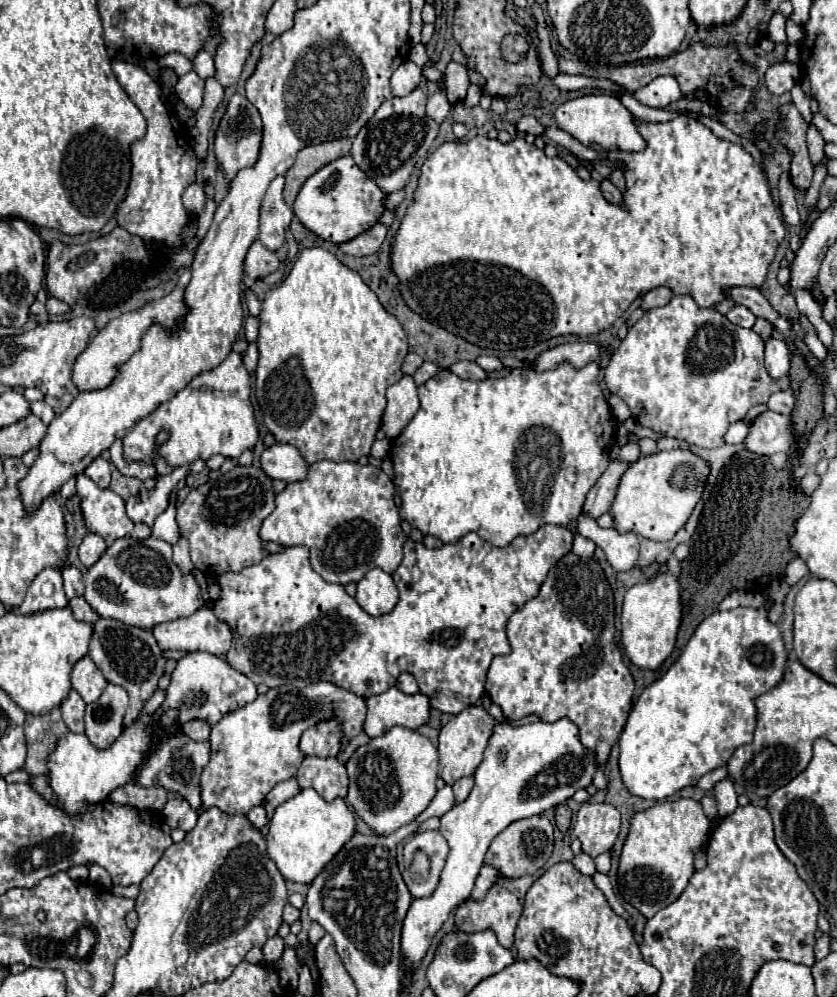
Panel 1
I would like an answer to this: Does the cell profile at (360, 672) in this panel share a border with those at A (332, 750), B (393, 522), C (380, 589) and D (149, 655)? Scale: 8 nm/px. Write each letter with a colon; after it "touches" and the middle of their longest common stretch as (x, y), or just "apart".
A: apart
B: touches (313, 568)
C: touches (382, 614)
D: apart

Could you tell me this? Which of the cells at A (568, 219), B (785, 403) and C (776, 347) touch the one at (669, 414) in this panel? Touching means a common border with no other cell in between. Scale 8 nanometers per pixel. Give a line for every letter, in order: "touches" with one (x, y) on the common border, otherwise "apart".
A: touches (694, 301)
B: touches (775, 391)
C: touches (766, 368)

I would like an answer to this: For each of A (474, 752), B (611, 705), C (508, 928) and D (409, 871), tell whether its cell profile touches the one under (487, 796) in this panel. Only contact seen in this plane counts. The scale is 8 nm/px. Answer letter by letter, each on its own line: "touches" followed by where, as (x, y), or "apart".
A: touches (493, 733)
B: touches (577, 735)
C: touches (461, 903)
D: touches (442, 868)

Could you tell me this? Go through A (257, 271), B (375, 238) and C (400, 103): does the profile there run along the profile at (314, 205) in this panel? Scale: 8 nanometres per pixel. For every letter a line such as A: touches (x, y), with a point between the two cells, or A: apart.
A: apart
B: touches (359, 234)
C: touches (367, 174)

